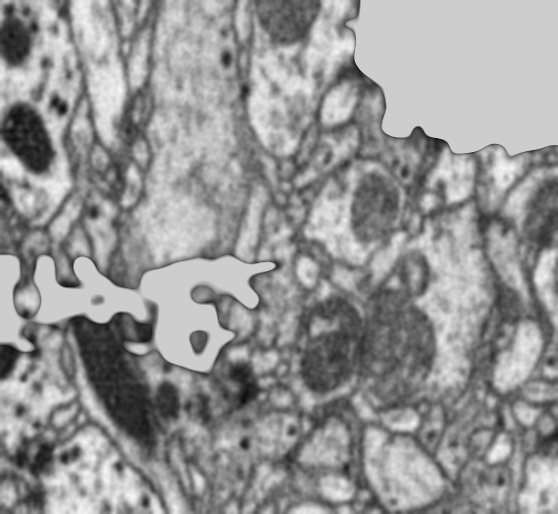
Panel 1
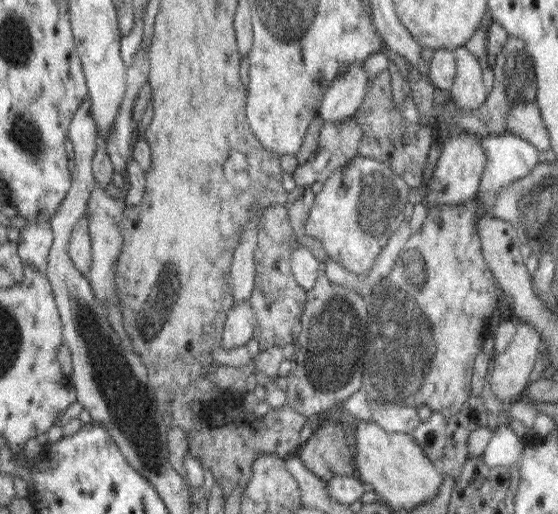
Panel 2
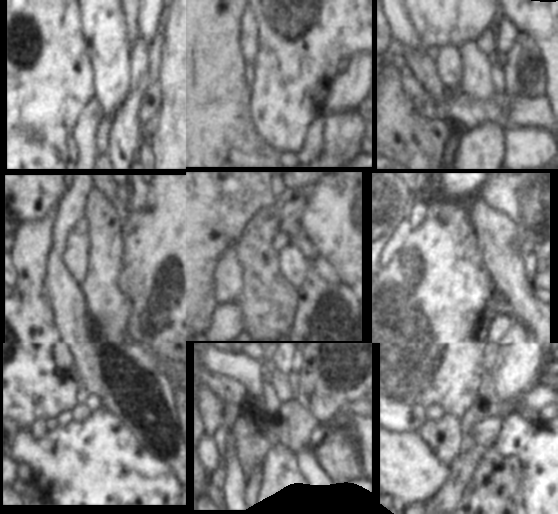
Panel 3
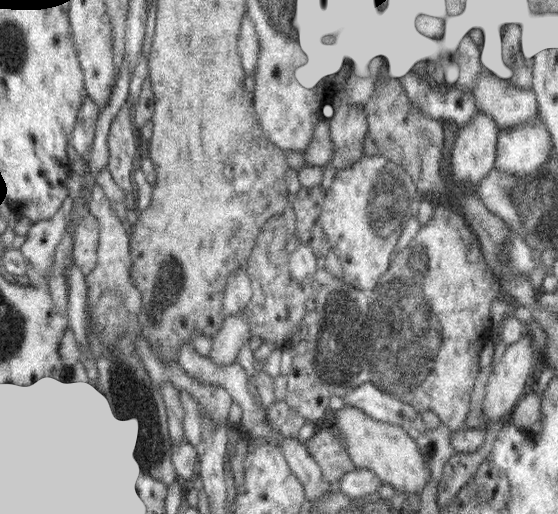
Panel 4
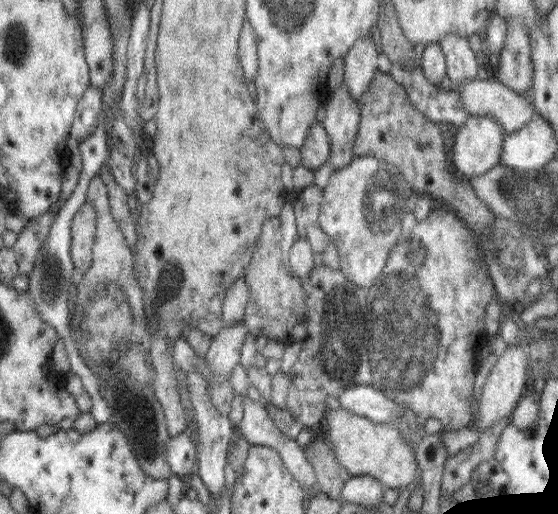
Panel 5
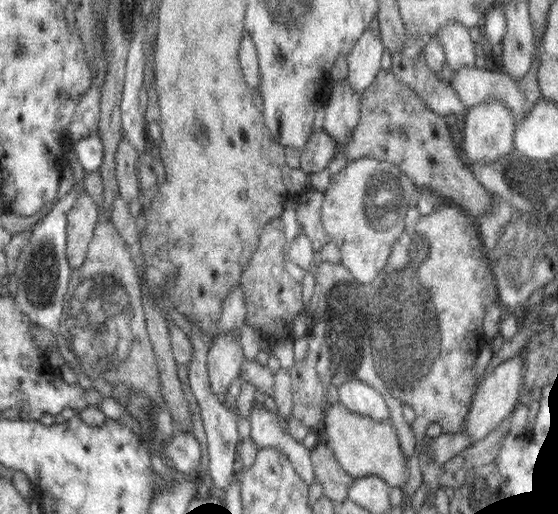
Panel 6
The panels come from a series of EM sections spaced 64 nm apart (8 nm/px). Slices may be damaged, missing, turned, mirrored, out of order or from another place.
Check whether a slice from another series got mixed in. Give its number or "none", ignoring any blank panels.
none

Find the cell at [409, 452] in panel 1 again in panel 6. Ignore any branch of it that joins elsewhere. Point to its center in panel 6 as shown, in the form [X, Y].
[362, 446]

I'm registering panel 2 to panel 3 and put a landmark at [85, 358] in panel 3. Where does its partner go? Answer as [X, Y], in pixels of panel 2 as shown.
[85, 365]

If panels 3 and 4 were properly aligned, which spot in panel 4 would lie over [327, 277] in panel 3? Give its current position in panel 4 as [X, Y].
[336, 280]

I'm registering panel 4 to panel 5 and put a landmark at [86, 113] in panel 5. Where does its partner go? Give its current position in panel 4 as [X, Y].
[85, 120]

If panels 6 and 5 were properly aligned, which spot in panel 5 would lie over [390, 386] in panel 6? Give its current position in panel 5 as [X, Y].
[389, 386]

